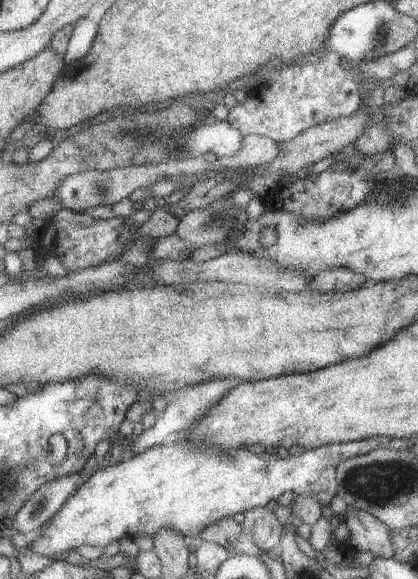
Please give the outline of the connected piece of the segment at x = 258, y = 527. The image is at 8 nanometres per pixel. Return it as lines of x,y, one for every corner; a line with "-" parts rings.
266,506
252,508
243,514
243,537
253,540
256,546
265,552
278,552
284,526
274,511

